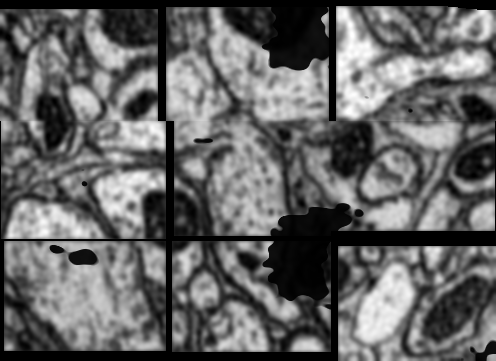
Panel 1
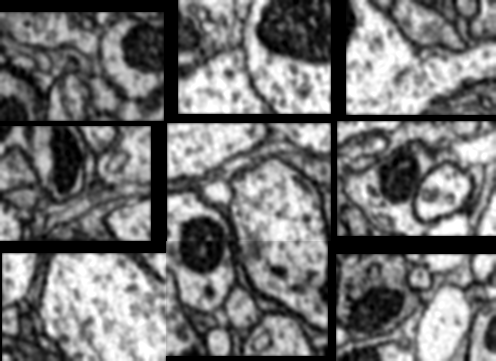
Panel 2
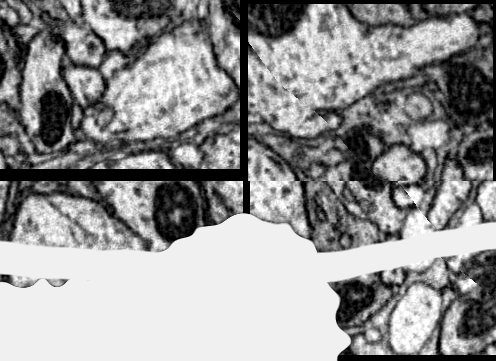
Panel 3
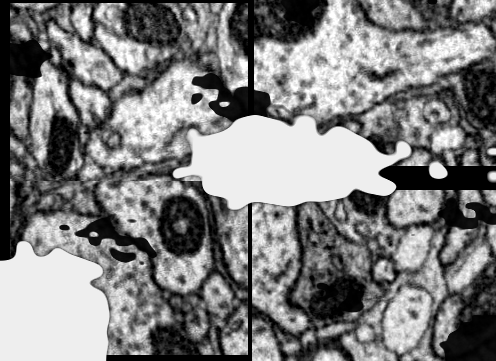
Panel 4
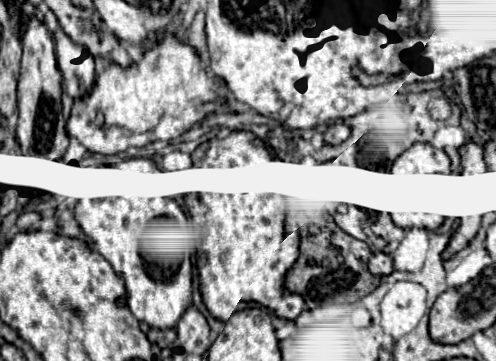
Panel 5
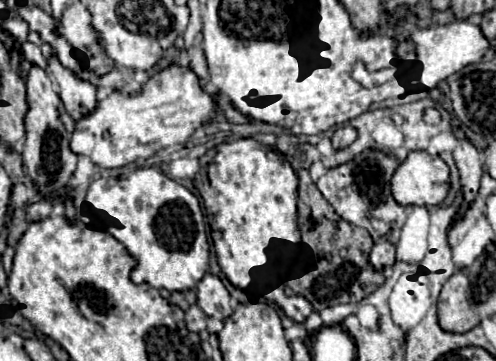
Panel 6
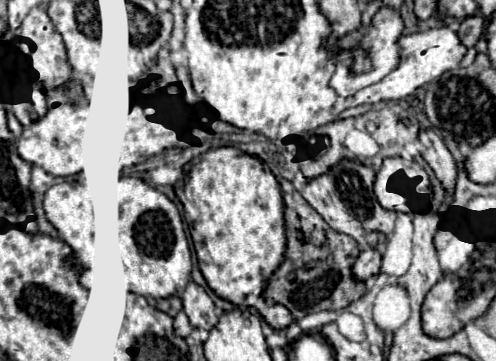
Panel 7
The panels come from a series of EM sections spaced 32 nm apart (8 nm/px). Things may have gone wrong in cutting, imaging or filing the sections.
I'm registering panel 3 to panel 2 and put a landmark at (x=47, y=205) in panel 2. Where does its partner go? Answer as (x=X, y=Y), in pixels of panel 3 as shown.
(x=33, y=154)

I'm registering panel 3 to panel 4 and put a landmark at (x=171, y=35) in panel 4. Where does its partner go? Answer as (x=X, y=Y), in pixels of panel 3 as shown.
(x=162, y=9)

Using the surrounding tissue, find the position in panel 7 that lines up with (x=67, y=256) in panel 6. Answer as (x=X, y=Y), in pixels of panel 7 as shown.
(x=22, y=262)

